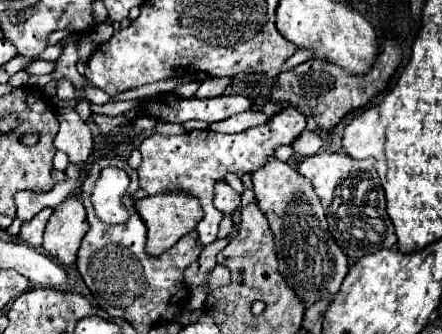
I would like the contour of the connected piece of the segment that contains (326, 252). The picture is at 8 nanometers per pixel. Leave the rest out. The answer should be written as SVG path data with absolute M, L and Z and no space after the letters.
M271 158L263 168L255 170L251 180L255 186L255 202L269 220L279 272L287 286L305 302L305 306L335 296L347 276L349 262L327 230L325 210L311 182L307 182L307 178L303 178L291 164L277 158Z

